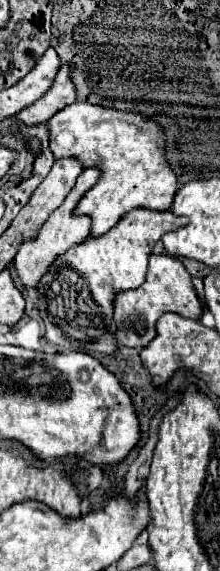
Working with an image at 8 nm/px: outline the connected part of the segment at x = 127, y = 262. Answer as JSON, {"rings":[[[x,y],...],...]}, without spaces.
{"rings":[[[133,210],[129,212],[113,230],[99,238],[87,238],[81,246],[73,246],[67,254],[59,256],[49,272],[43,276],[43,280],[37,286],[37,298],[39,298],[39,312],[47,328],[47,340],[71,348],[77,352],[99,352],[99,354],[113,354],[117,348],[115,332],[117,324],[113,322],[113,298],[117,292],[123,290],[135,290],[145,282],[147,274],[147,262],[153,252],[153,246],[161,240],[165,232],[179,230],[185,226],[187,218],[175,216],[173,212],[155,212],[155,210]]]}

